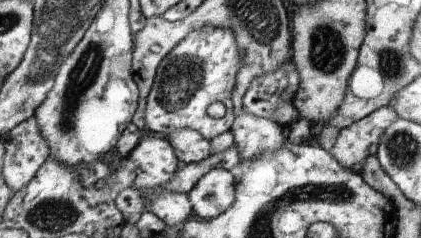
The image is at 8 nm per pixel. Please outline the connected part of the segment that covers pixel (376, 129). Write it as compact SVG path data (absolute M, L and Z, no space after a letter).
M392 105L379 107L358 122L351 123L340 130L334 145L328 150L343 167L351 168L360 173L362 164L369 157L375 155L377 143L384 129L398 119Z

